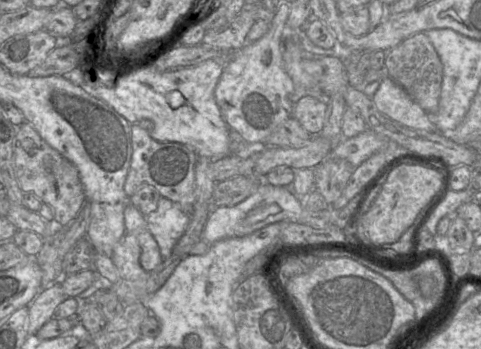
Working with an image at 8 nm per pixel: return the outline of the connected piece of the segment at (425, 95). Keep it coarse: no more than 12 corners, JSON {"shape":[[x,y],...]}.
{"shape":[[424,32],[386,51],[388,76],[429,114],[443,65]]}

